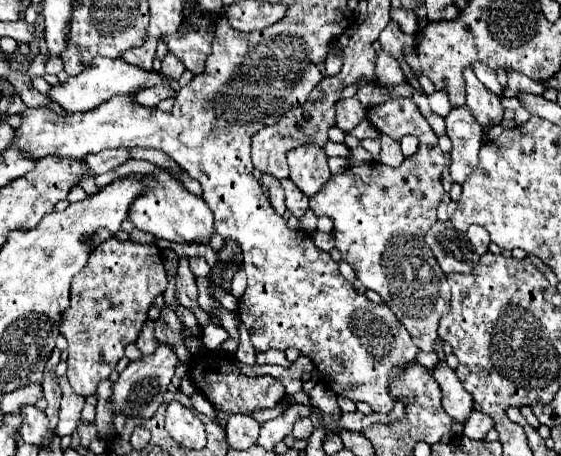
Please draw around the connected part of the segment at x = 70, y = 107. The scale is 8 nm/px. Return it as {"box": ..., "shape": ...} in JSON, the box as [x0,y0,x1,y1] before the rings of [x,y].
{"box":[47,58,171,112],"shape":[[[95,58],[87,70],[83,70],[77,76],[69,76],[63,84],[53,86],[47,96],[51,102],[59,104],[65,112],[87,112],[93,110],[95,106],[101,106],[103,102],[107,102],[109,98],[113,98],[115,94],[131,94],[137,90],[137,86],[157,86],[157,84],[171,84],[171,80],[163,78],[157,72],[145,72],[139,70],[137,66],[131,66],[127,62],[119,60],[111,60],[111,58]]]}

